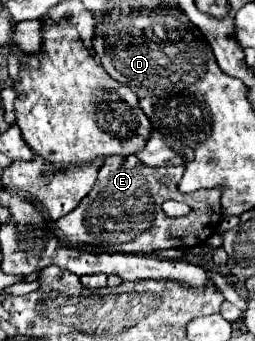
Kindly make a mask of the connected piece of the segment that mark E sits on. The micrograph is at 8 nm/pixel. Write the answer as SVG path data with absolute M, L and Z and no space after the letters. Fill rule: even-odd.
M127 155L127 157L107 157L107 161L101 165L99 175L97 175L97 183L93 185L93 189L87 193L87 197L67 215L63 215L61 219L57 219L53 223L55 233L61 241L65 241L67 245L73 247L85 247L87 251L93 253L101 253L103 247L109 247L111 253L141 253L141 255L151 255L155 251L165 251L165 249L191 249L191 247L199 247L201 243L205 243L215 229L219 229L219 223L223 219L221 213L221 189L199 189L195 193L181 193L177 189L179 179L183 177L185 167L149 167L145 165L137 155ZM167 175L169 177L169 185L159 185L159 179ZM167 199L175 199L175 201L183 201L187 205L193 207L193 211L187 217L167 217L161 211L161 203Z

